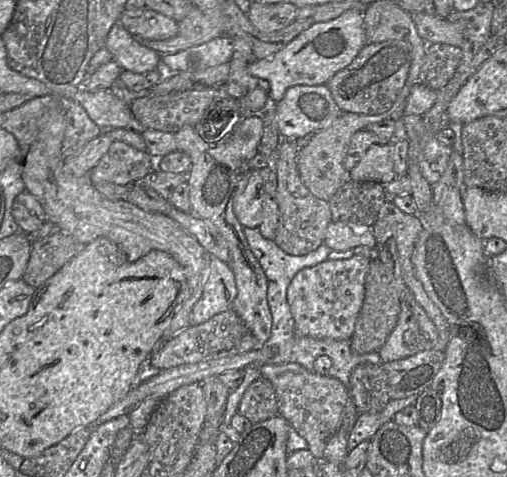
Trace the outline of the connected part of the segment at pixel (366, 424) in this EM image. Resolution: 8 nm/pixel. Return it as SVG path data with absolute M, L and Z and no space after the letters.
M418 395L407 398L390 400L384 409L378 413L360 413L356 423L348 436L348 451L352 451L361 442L370 440L378 429L385 423L392 421L397 412L416 404Z

